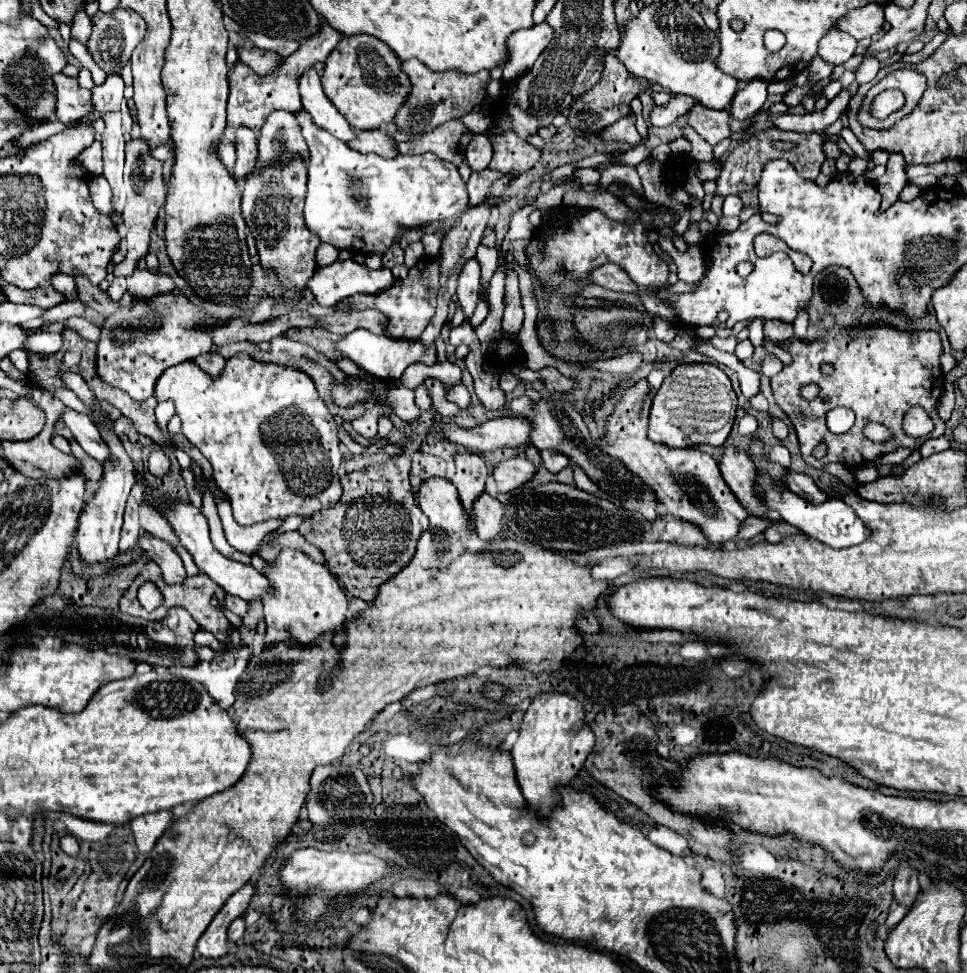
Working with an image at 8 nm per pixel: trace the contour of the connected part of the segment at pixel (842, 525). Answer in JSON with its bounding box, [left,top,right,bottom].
[756,472,870,548]

